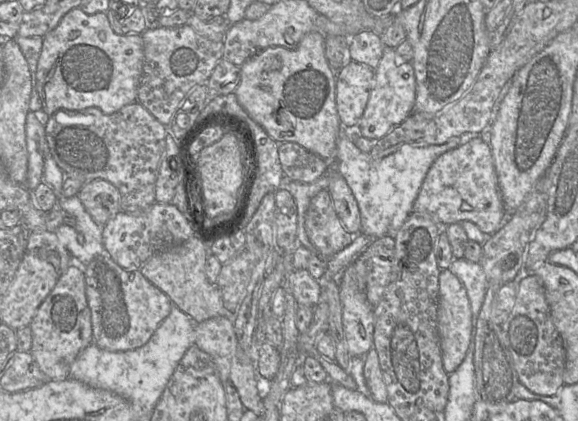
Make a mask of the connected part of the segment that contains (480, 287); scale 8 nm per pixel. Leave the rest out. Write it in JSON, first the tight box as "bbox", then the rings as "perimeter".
{"bbox":[448,258,488,328],"perimeter":[[[465,258],[453,259],[448,270],[463,283],[466,288],[472,311],[472,327],[476,328],[478,315],[484,303],[488,281],[480,263]]]}

